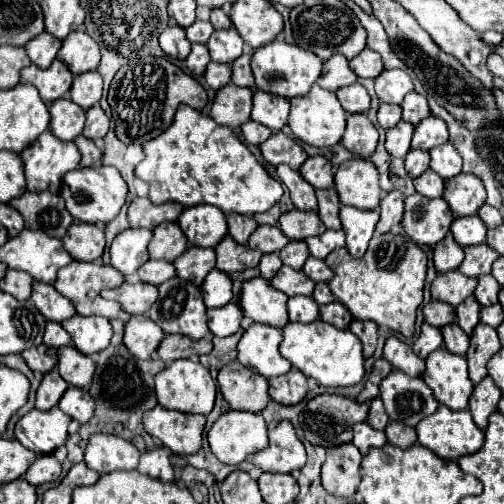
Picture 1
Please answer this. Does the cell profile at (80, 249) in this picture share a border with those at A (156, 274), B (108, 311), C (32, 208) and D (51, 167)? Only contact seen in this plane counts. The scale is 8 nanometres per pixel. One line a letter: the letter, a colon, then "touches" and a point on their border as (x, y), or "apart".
A: apart
B: touches (85, 261)
C: touches (67, 230)
D: apart

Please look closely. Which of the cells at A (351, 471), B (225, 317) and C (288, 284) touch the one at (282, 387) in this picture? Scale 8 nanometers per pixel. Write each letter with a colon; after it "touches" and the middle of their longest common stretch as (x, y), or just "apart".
A: apart
B: apart
C: apart

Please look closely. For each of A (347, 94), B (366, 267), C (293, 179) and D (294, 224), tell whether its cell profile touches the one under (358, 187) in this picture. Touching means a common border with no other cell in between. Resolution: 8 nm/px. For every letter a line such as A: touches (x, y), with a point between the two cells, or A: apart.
A: apart
B: apart
C: apart
D: apart

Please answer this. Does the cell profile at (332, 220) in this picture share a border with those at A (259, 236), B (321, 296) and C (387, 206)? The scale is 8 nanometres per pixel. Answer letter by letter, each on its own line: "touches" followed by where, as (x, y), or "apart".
A: apart
B: apart
C: apart

